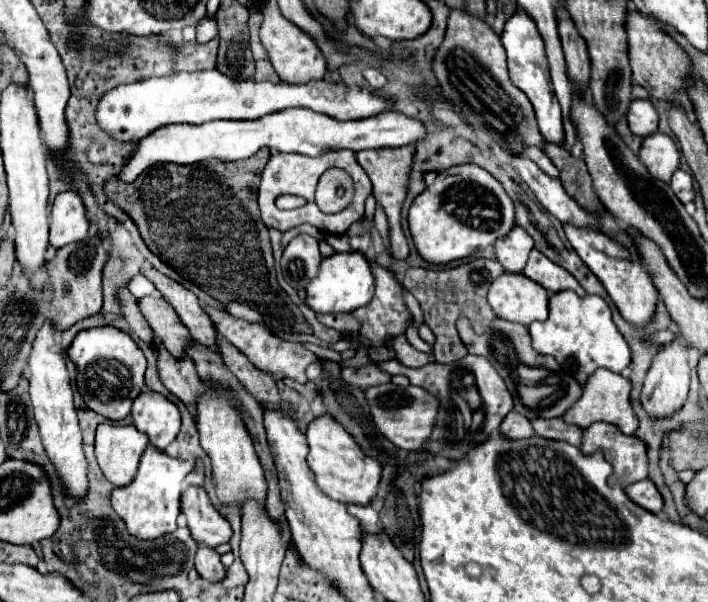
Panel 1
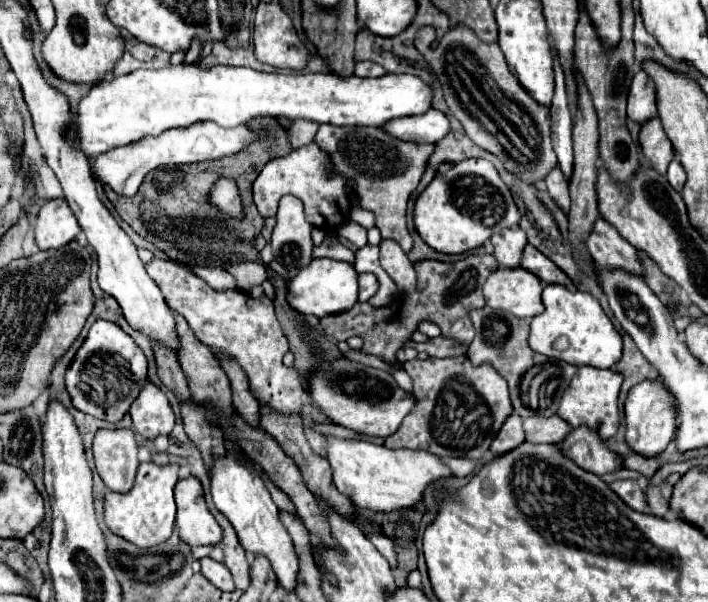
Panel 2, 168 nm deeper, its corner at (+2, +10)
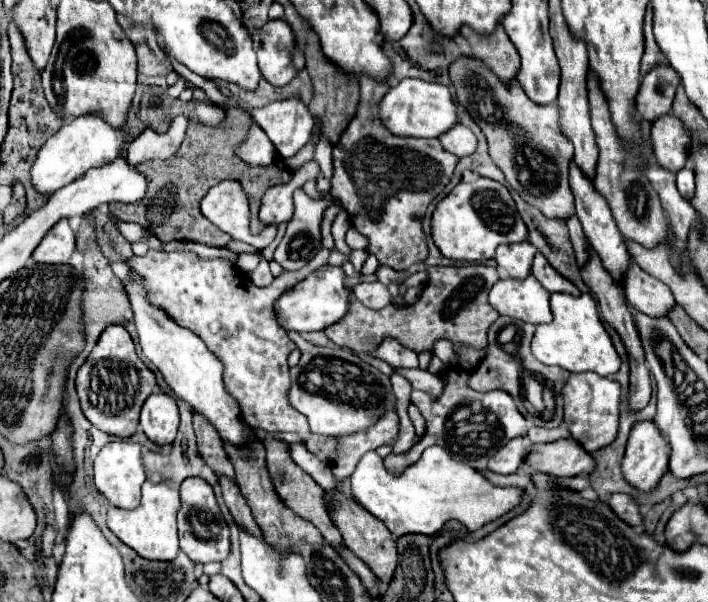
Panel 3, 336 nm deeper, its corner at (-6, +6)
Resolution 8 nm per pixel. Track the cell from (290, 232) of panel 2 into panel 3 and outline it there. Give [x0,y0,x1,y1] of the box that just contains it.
[275,190,329,270]

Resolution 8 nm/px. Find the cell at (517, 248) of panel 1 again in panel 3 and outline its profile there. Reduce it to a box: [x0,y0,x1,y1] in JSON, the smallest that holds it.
[495,242,537,278]

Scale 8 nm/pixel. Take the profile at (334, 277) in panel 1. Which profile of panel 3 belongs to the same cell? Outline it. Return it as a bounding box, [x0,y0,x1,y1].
[275,264,353,332]

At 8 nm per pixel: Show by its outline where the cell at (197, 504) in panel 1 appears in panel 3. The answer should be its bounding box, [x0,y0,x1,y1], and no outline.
[177,478,229,562]

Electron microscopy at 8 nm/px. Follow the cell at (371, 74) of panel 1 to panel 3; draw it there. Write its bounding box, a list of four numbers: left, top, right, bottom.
[331,74,457,270]

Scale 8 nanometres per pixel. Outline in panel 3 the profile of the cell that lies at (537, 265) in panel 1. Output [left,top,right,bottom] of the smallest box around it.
[531,254,581,296]

